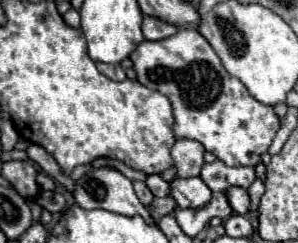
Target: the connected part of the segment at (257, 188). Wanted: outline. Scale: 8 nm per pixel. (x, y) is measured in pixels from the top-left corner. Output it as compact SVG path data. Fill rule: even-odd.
M256 178L256 180L250 184L250 188L248 188L248 194L250 194L252 210L256 210L256 208L258 208L258 202L260 202L260 198L262 198L262 194L264 194L264 182L262 182L260 178Z

